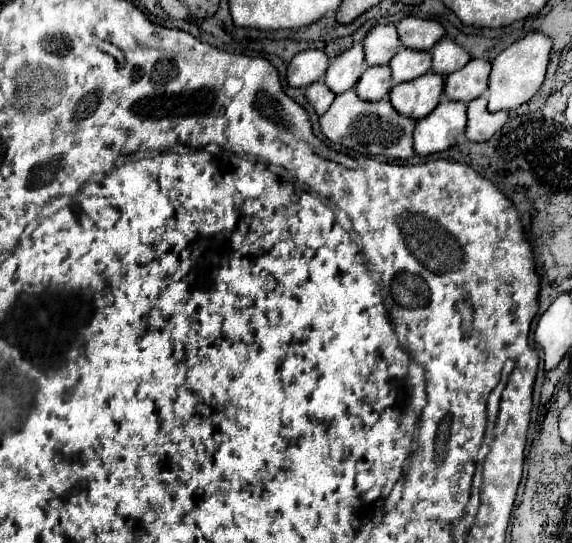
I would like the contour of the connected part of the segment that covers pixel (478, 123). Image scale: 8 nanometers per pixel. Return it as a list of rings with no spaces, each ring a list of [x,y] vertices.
[[[480,96],[478,100],[472,100],[468,104],[468,126],[466,126],[466,138],[472,142],[490,140],[508,120],[508,112],[488,112],[486,110],[486,98]]]

